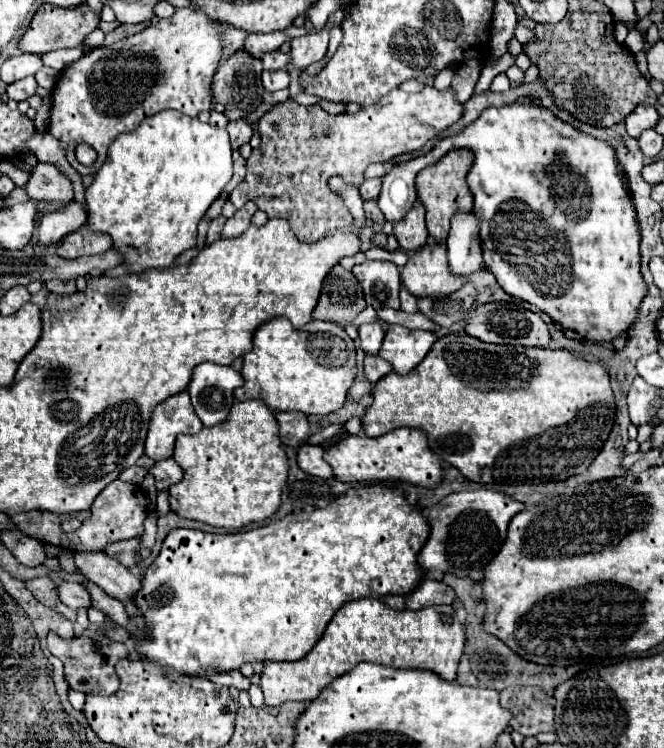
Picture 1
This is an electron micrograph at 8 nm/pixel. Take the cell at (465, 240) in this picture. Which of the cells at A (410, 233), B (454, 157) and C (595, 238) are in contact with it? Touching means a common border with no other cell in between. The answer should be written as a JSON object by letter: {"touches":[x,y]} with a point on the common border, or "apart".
{"A":"apart","B":{"touches":[450,223]},"C":{"touches":[479,237]}}

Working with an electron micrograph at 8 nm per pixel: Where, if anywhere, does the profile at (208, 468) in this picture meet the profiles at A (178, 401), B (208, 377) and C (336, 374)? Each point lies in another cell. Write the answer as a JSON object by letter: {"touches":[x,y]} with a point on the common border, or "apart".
{"A":{"touches":[184,433]},"B":{"touches":[223,420]},"C":{"touches":[260,400]}}

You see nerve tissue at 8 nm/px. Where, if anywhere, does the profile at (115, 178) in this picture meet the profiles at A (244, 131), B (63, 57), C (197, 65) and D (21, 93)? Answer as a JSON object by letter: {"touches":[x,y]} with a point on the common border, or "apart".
{"A":{"touches":[229,138]},"B":"apart","C":{"touches":[138,125]},"D":"apart"}

